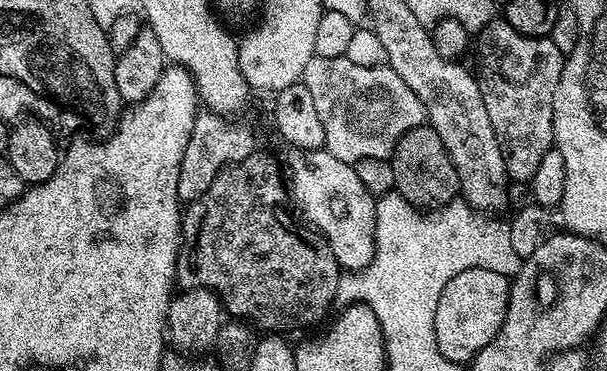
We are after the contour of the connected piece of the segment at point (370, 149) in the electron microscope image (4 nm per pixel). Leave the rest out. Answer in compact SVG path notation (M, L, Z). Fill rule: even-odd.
M347 55L336 59L313 57L308 67L302 73L301 84L308 87L316 111L320 115L320 123L324 123L324 146L327 153L336 155L341 161L356 162L360 159L386 159L393 154L398 140L408 130L417 125L427 124L426 108L416 93L396 71L392 71L385 63L379 65L361 65L353 61L353 56Z

